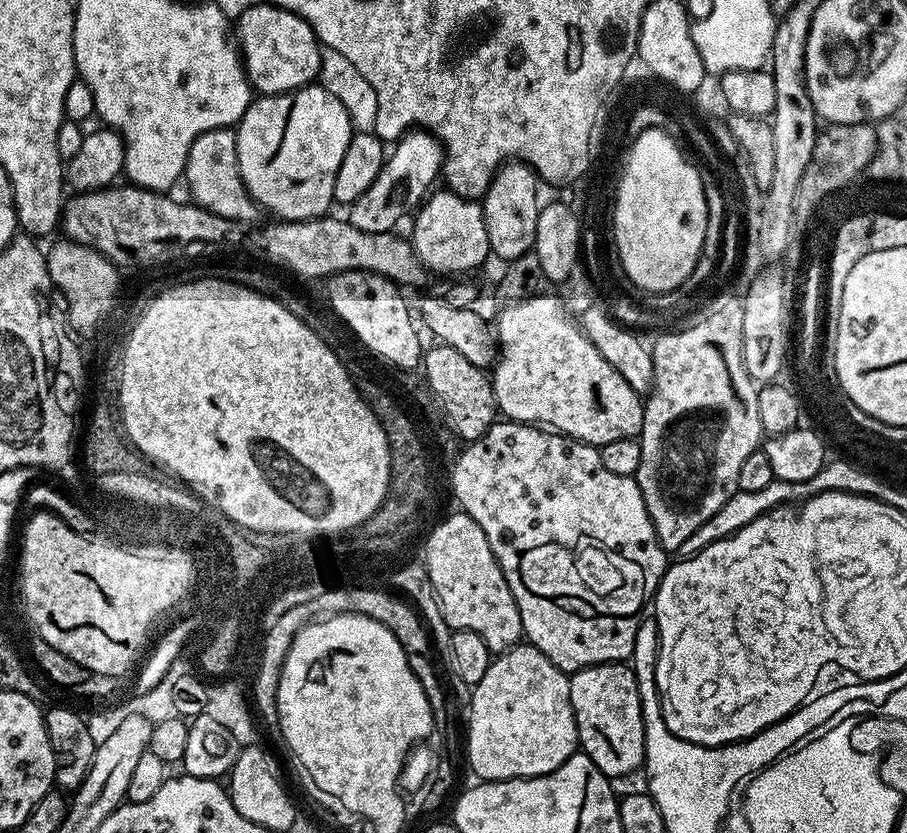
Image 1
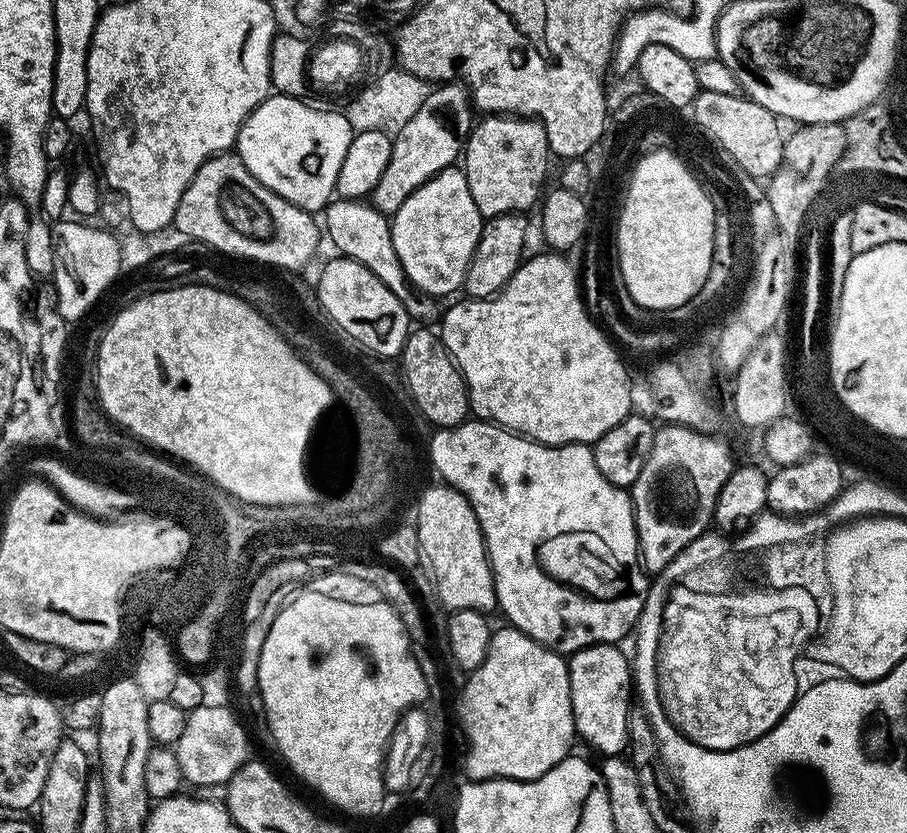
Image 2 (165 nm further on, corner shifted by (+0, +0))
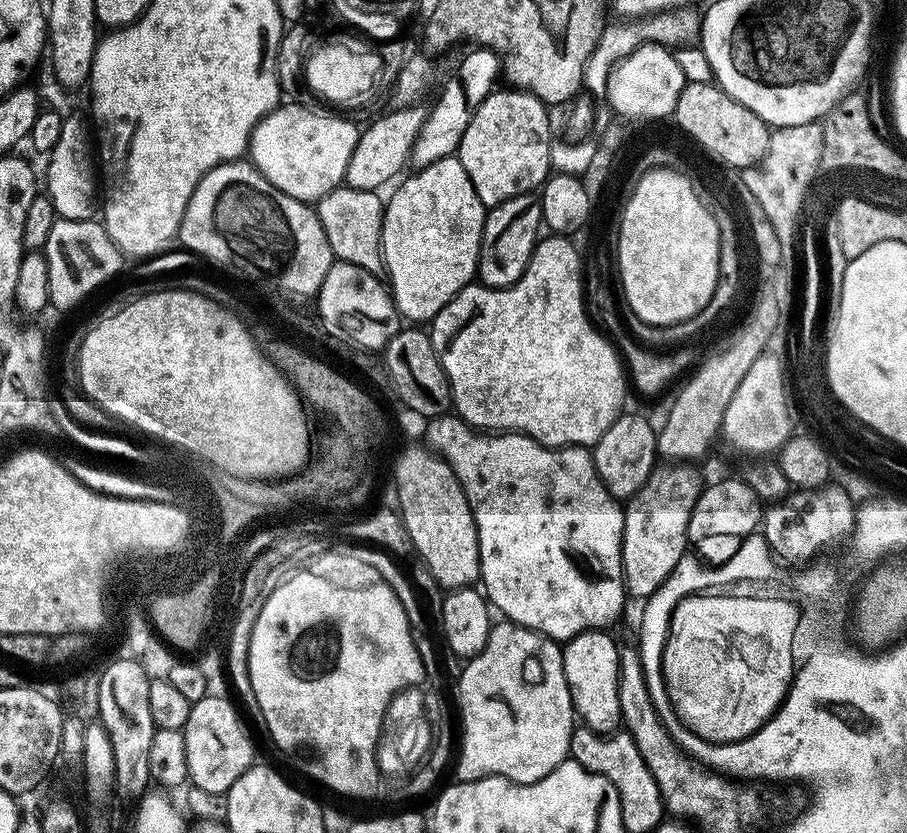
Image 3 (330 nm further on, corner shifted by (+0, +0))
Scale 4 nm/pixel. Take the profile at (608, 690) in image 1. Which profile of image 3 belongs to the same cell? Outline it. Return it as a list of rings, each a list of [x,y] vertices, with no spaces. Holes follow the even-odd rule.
[[[604,630],[579,632],[563,645],[564,673],[568,689],[572,695],[575,715],[580,716],[585,725],[605,734],[613,731],[621,723],[618,702],[618,654],[617,641],[608,637]]]

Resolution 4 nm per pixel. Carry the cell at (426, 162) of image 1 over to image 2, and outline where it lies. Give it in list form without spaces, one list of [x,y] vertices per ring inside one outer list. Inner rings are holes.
[[[452,82],[431,89],[429,96],[413,117],[410,118],[400,132],[395,133],[392,141],[390,162],[382,178],[378,178],[378,186],[374,186],[370,202],[378,211],[387,216],[392,215],[430,178],[434,178],[443,168],[451,168],[462,156],[462,132],[460,127],[464,120],[460,115],[470,108],[470,100],[463,87],[455,88]]]

